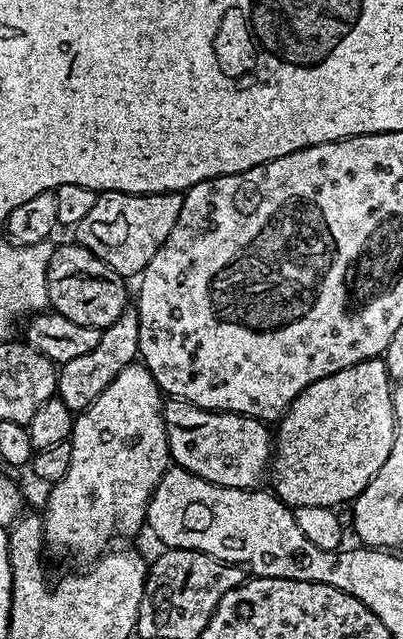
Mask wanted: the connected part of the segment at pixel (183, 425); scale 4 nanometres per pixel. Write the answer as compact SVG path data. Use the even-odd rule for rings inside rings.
M173 398L165 401L162 409L166 437L168 438L168 450L170 459L175 465L188 470L194 476L204 478L216 486L225 488L248 488L257 489L262 479L267 479L268 465L272 460L272 432L270 432L263 421L236 414L235 412L213 412L204 410L187 400L175 400Z

